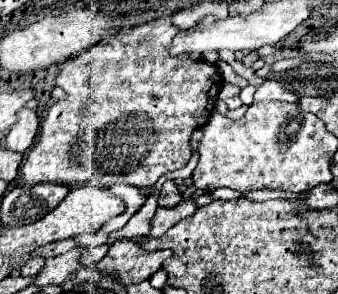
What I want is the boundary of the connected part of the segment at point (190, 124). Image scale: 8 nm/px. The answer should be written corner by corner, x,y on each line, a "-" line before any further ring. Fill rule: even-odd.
157,18
129,28
127,32
119,32
111,40
103,40
67,60
57,76
57,86
67,92
67,98
55,102
47,114
47,120
41,124
39,140
29,150
29,156
21,168
25,182
53,182
71,188
83,184
109,188
115,182
155,186
163,174
183,168
191,158
191,132
209,120
223,78
213,64
191,60
187,52
171,56
169,46
175,34
179,34
179,30
173,28
167,18

